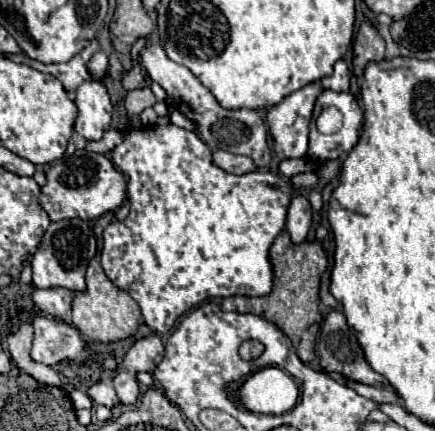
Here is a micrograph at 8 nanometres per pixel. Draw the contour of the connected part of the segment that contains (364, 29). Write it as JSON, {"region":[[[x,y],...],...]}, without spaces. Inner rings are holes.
{"region":[[[362,23],[354,39],[354,75],[362,77],[364,67],[370,61],[382,61],[382,59],[384,59],[382,35],[370,23]]]}

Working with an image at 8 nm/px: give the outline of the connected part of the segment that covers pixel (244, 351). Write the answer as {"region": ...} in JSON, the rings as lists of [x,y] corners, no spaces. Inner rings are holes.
{"region":[[[246,341],[246,343],[242,343],[242,347],[240,347],[240,357],[242,357],[244,361],[254,361],[254,359],[258,359],[258,357],[262,355],[262,351],[264,351],[264,347],[262,347],[260,343]]]}

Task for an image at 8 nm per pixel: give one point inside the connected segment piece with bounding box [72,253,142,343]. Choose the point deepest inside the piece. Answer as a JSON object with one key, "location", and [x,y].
{"location":[105,313]}

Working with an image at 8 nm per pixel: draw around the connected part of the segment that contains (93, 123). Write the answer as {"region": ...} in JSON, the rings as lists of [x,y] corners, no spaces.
{"region":[[[92,77],[84,81],[76,91],[74,103],[78,107],[74,129],[88,141],[100,141],[112,119],[112,103],[104,79]]]}

